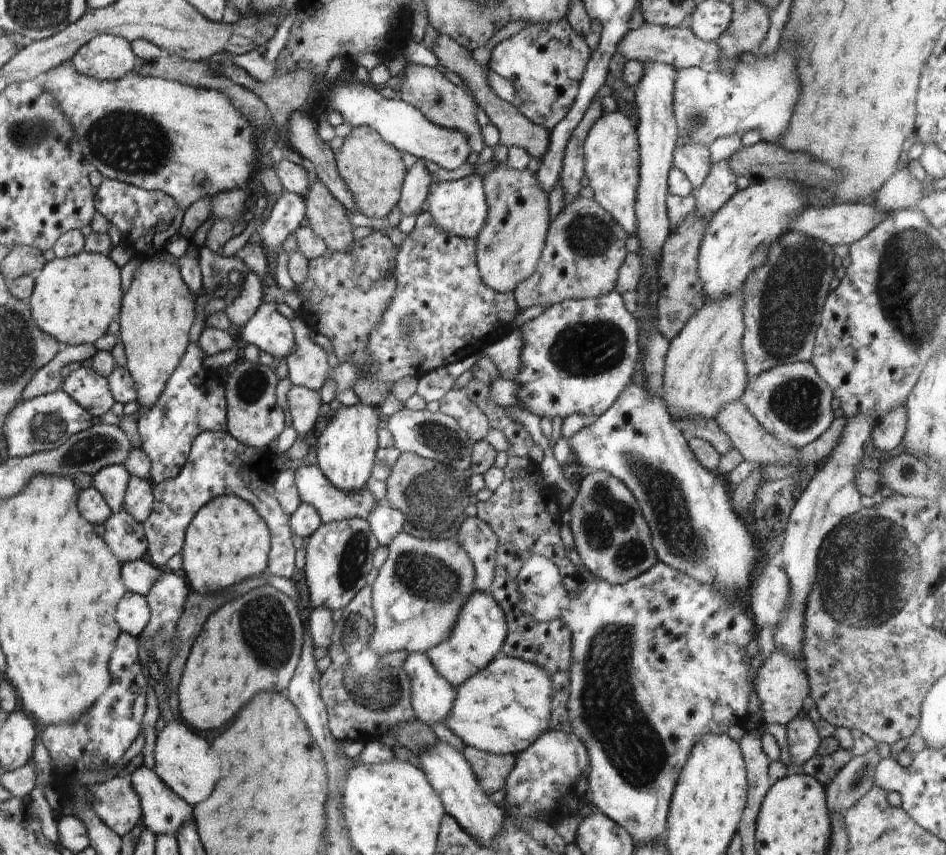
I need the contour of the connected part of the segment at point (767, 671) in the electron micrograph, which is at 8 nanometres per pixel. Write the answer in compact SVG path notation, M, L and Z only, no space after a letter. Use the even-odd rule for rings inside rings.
M776 649L758 669L754 688L760 699L760 711L757 715L759 720L765 724L774 723L786 726L792 719L799 716L809 696L805 664L800 659L795 659L792 655Z

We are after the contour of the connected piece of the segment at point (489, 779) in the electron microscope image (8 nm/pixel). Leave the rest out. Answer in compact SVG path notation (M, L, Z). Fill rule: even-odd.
M465 745L463 755L488 796L505 787L507 776L514 768L516 760L515 755L497 755L470 745Z

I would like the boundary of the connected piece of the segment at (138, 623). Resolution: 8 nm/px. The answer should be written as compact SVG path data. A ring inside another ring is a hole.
M126 592L116 612L121 630L137 639L151 617L146 597L133 592Z

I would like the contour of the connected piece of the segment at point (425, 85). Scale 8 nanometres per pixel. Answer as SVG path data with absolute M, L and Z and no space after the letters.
M407 63L402 82L400 99L417 108L431 123L436 126L463 132L467 136L471 150L480 153L489 142L483 138L483 128L476 121L478 104L466 92L454 85L436 67L427 67L417 63Z

